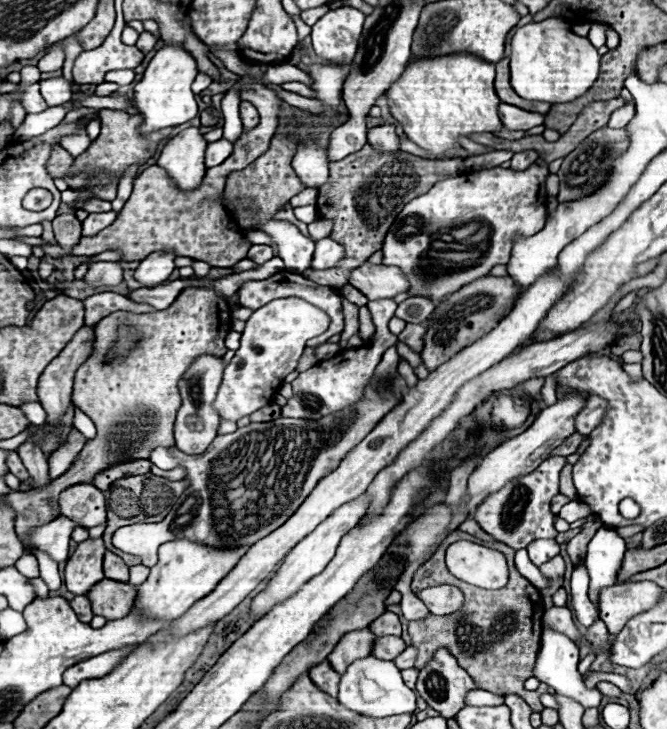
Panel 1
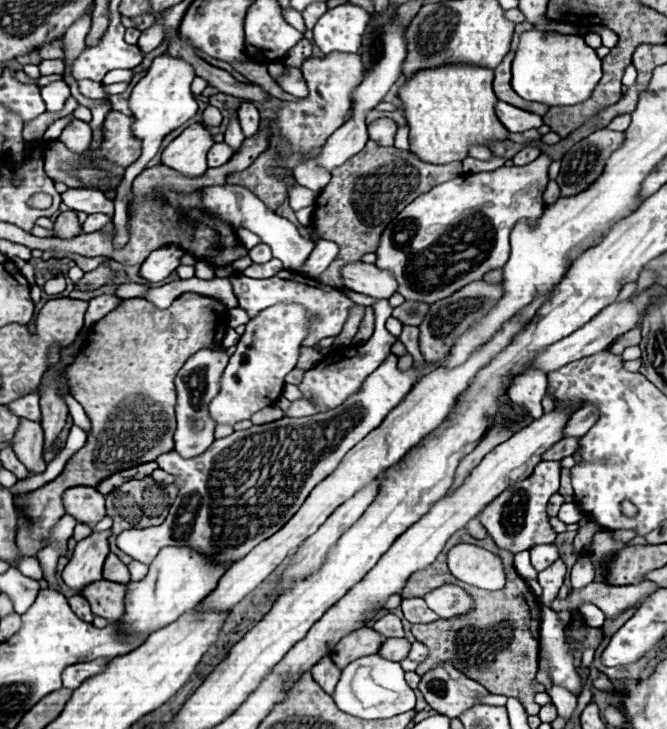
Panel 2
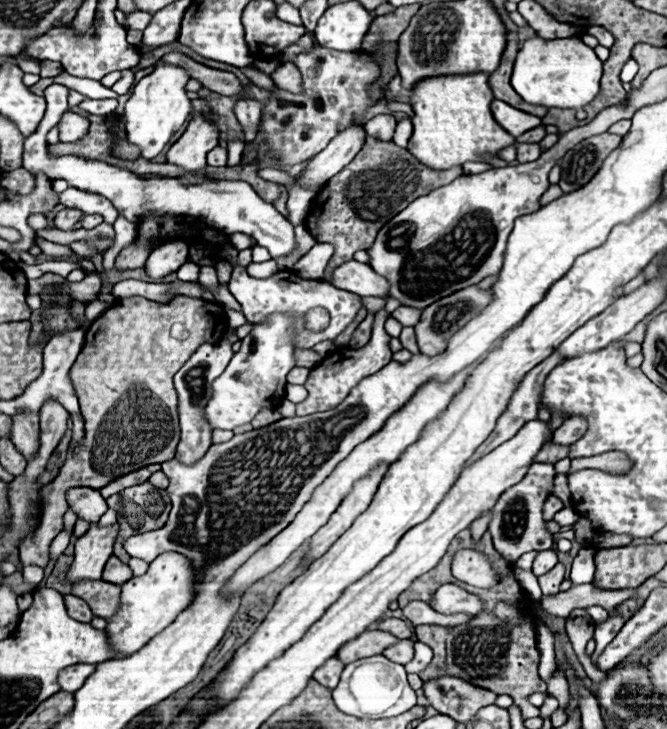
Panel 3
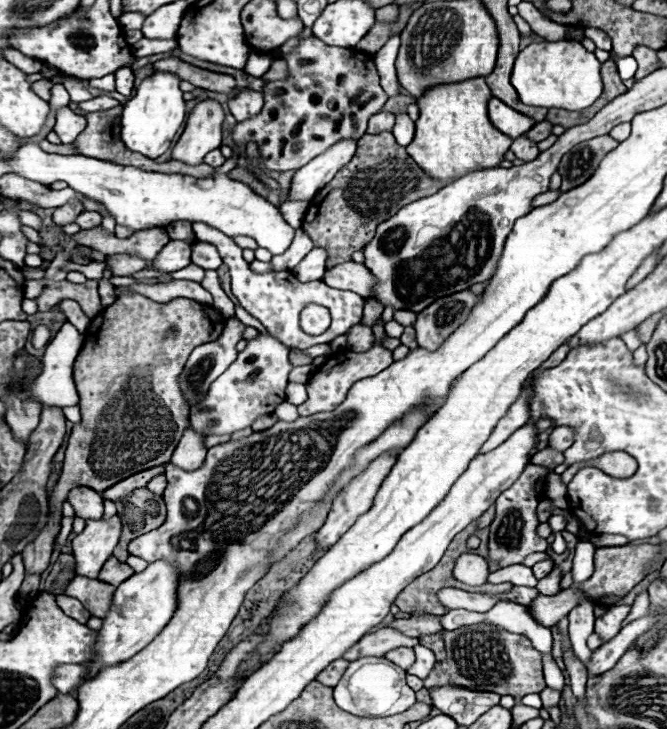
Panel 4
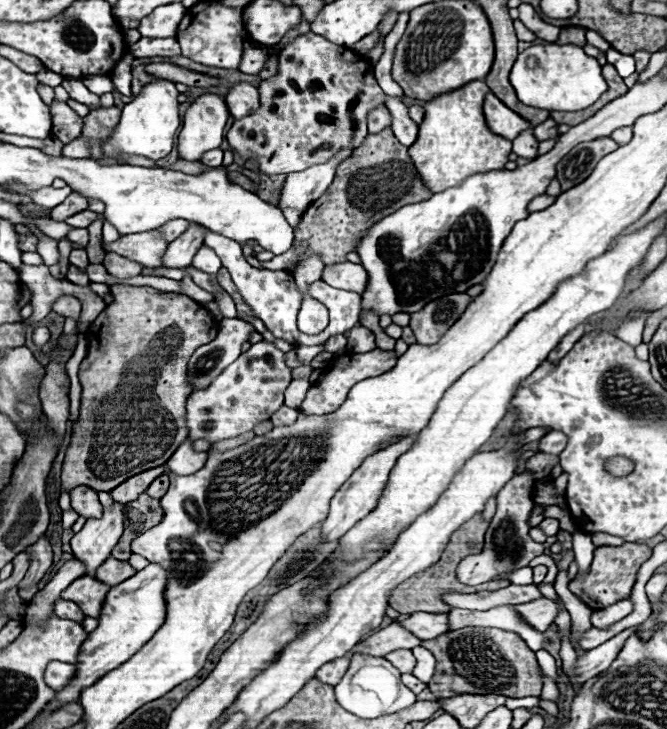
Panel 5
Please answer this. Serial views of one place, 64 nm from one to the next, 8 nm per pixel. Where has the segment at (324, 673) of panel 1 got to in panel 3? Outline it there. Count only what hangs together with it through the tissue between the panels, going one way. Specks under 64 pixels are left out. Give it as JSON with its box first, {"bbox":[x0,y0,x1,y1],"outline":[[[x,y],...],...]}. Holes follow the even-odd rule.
{"bbox":[314,658,344,690],"outline":[[[330,658],[330,662],[324,662],[316,672],[314,672],[314,680],[320,682],[322,686],[334,690],[334,686],[340,682],[340,674],[344,670],[344,664],[338,658]]]}

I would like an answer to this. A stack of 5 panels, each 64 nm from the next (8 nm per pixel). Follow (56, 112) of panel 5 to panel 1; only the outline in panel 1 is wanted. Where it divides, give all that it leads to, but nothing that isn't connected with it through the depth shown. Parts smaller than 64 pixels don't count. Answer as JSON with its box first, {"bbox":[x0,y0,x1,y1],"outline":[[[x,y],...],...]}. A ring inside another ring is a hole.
{"bbox":[62,130,90,158],"outline":[[[80,130],[80,132],[72,134],[72,136],[62,138],[62,148],[68,150],[72,158],[78,158],[80,154],[84,154],[88,146],[90,146],[90,138],[86,136],[86,130]]]}

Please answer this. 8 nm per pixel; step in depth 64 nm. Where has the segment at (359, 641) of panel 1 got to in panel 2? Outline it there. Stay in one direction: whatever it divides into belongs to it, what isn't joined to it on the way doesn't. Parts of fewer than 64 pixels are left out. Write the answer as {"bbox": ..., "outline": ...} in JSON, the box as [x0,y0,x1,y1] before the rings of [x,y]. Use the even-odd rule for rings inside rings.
{"bbox":[330,626,386,670],"outline":[[[364,626],[362,630],[356,630],[354,634],[348,634],[346,638],[342,638],[338,642],[338,646],[334,646],[334,654],[330,654],[330,658],[342,670],[344,666],[348,666],[356,658],[376,654],[384,640],[386,638],[382,634]]]}

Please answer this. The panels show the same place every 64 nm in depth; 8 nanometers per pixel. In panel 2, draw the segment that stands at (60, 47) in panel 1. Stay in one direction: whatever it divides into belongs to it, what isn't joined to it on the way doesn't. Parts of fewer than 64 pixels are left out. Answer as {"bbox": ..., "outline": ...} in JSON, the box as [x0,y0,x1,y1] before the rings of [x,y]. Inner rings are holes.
{"bbox":[40,58,64,76],"outline":[[[56,58],[56,60],[42,60],[40,62],[40,72],[42,72],[42,76],[62,74],[64,72],[64,64],[62,64],[60,58]]]}

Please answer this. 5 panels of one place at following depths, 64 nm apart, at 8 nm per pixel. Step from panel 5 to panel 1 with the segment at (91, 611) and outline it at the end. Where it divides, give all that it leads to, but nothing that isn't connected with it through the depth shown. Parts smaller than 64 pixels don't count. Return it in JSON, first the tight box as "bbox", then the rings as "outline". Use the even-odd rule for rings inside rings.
{"bbox":[88,578,136,620],"outline":[[[104,578],[102,582],[98,582],[98,586],[90,590],[88,598],[96,616],[104,616],[106,620],[118,620],[130,612],[136,598],[136,588],[124,582]]]}

